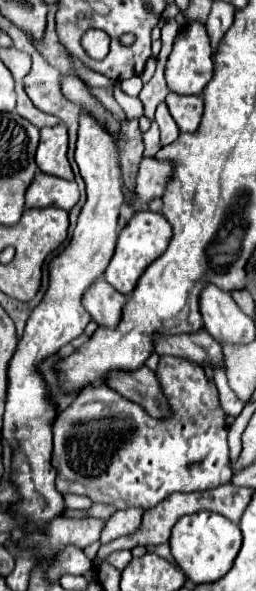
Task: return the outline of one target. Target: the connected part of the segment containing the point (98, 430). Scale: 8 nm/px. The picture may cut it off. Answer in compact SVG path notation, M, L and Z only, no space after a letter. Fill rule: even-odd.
M160 358L156 368L158 380L162 382L162 390L166 390L166 398L170 398L170 410L174 414L164 420L150 418L142 406L122 398L114 390L104 384L94 388L84 388L66 410L58 414L54 420L54 450L52 450L52 466L56 468L56 490L60 494L80 494L88 496L92 502L110 504L116 510L126 508L154 508L158 502L168 498L172 492L204 492L218 486L224 486L232 480L230 460L228 460L228 424L226 412L220 406L216 384L208 380L202 366L194 366L194 362L186 362L184 358ZM86 400L100 402L102 408L98 412L90 412L90 420L76 422L76 408Z

